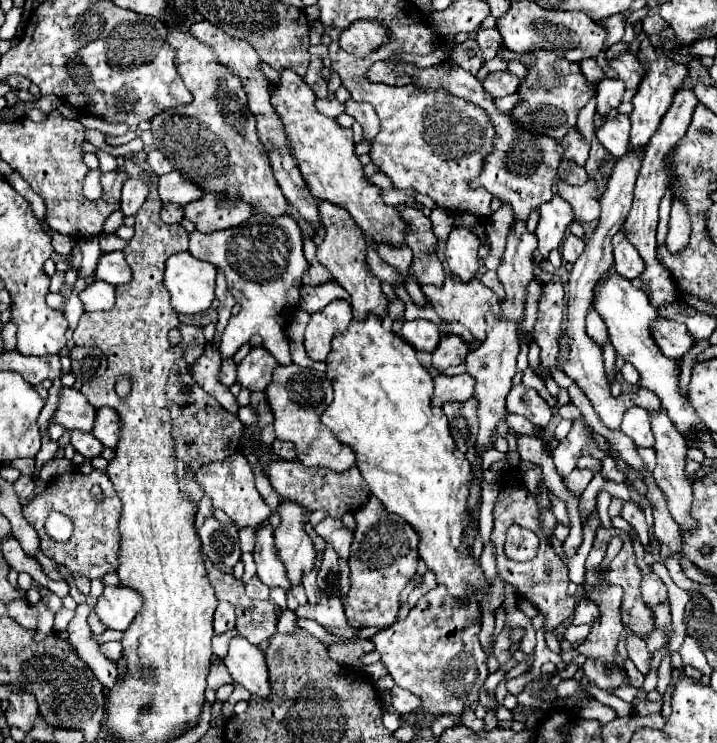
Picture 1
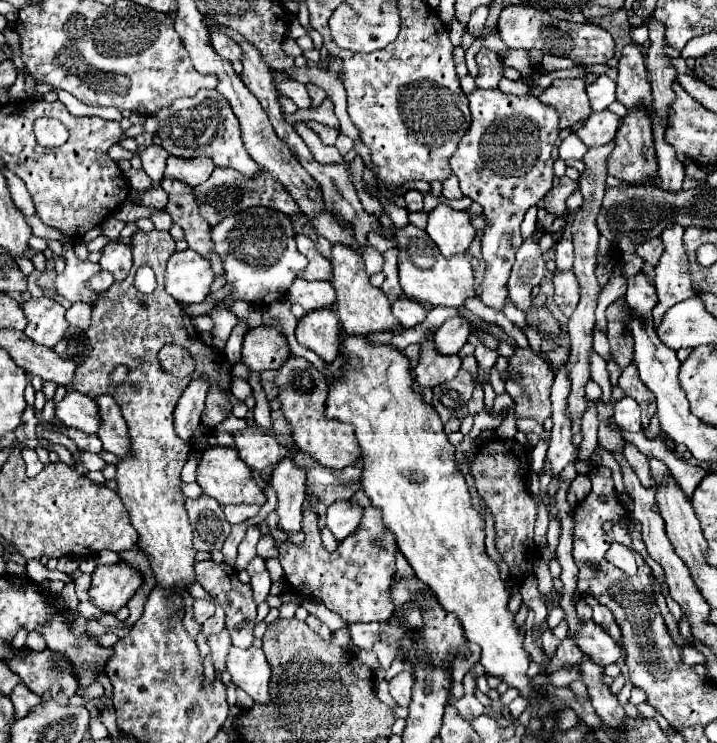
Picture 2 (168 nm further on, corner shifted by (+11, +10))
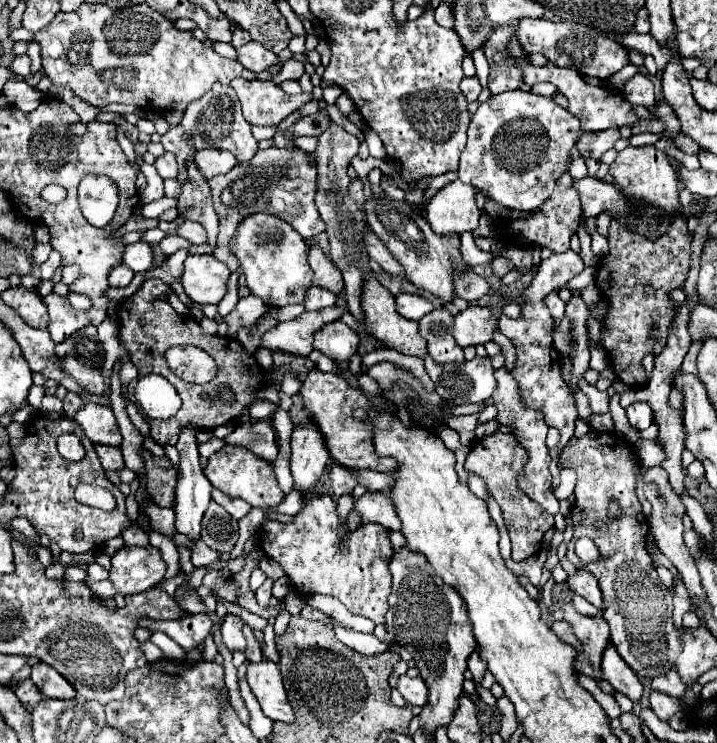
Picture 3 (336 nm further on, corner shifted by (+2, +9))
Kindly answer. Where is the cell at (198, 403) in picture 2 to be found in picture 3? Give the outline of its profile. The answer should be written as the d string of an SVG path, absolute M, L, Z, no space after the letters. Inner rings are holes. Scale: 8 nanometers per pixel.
M192 425L182 427L180 439L176 443L176 449L180 453L180 471L178 471L178 483L176 483L176 531L190 535L192 539L200 537L200 521L206 511L206 505L210 501L210 491L212 485L204 477L202 467L200 467L200 455L198 455L198 443L196 443L196 433L198 429Z

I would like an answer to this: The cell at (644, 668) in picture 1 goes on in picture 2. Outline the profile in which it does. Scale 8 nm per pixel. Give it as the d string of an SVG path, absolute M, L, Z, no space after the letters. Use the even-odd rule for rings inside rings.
M583 594L583 596L585 596L585 600L587 600L587 604L593 608L593 622L599 624L615 642L619 642L619 640L621 640L621 630L619 630L617 622L613 620L611 610L605 608L603 604L599 604L593 596L589 596L589 594Z

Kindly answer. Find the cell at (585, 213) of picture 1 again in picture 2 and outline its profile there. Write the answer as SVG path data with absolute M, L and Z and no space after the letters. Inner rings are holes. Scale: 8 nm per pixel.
M565 176L559 178L559 184L553 186L547 194L545 194L545 200L543 200L543 208L547 212L551 212L555 218L561 218L567 214L567 204L565 200L569 198L569 194L577 188L577 182L575 180L567 180Z

